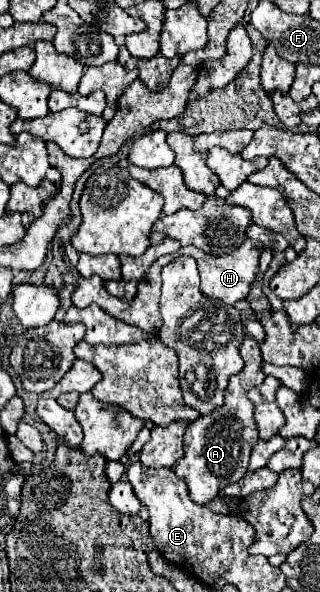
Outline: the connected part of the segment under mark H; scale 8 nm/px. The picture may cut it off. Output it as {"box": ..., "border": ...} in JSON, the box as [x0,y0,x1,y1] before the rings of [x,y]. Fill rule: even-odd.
{"box":[166,239,264,305],"border":[[[246,239],[242,243],[240,249],[232,251],[230,255],[224,255],[224,257],[216,257],[216,255],[208,255],[196,247],[182,247],[180,251],[168,255],[166,259],[174,259],[178,255],[190,255],[196,259],[198,263],[198,271],[200,271],[200,291],[210,297],[210,299],[220,299],[228,305],[234,305],[236,301],[240,299],[246,299],[248,291],[250,291],[250,285],[254,283],[256,275],[258,275],[258,257],[260,257],[260,249],[264,249],[264,245],[260,245],[260,241],[252,241],[252,239]]]}

